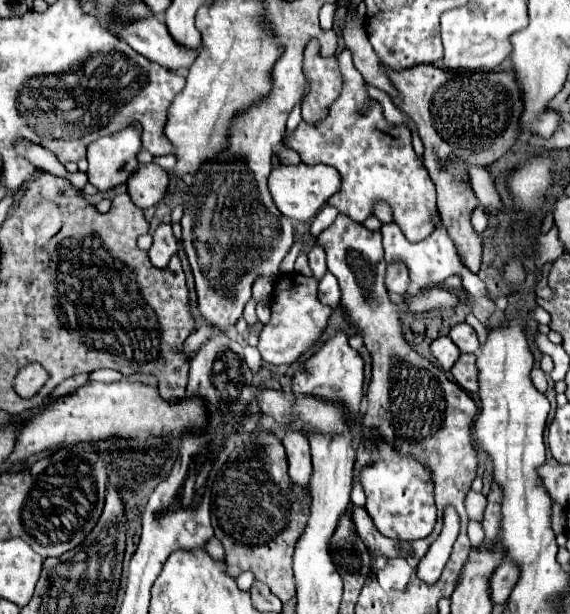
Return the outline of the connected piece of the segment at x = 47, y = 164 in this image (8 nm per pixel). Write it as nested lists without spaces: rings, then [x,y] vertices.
[[[18,143],[18,153],[20,155],[24,155],[28,161],[32,161],[34,165],[38,165],[40,169],[44,169],[44,171],[48,171],[48,173],[58,173],[58,171],[66,171],[60,163],[58,163],[58,159],[56,159],[56,155],[54,153],[50,153],[48,149],[44,149],[44,147],[40,147],[40,145],[26,145],[26,143]]]

